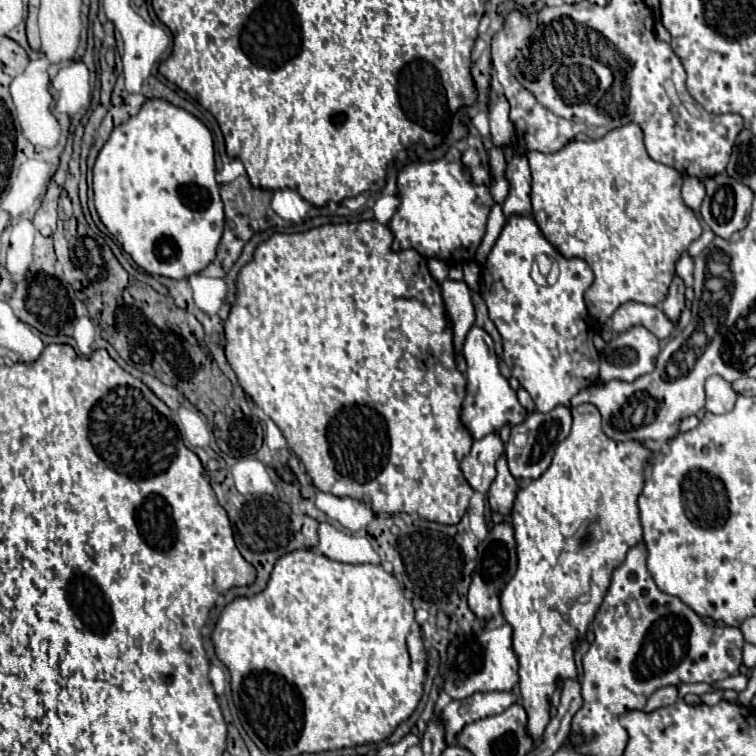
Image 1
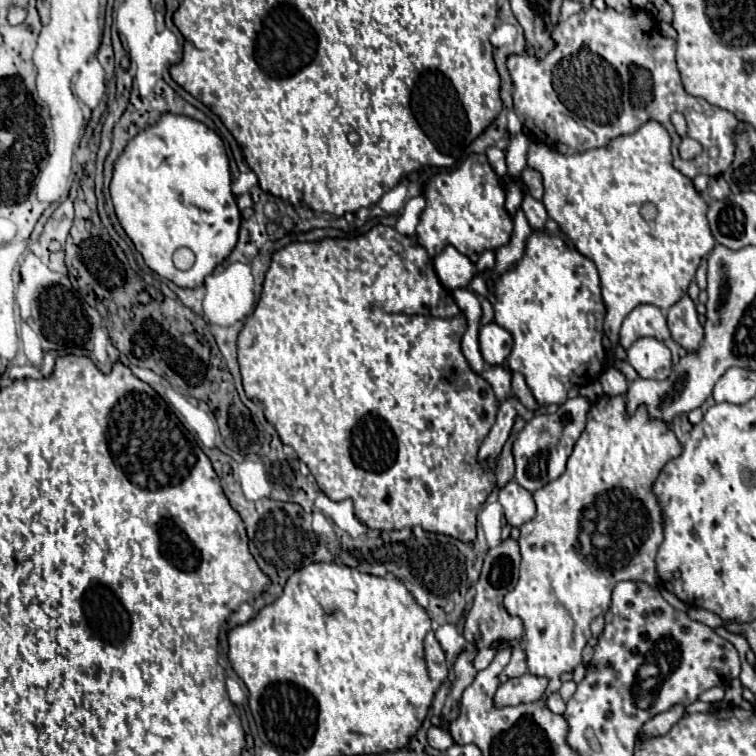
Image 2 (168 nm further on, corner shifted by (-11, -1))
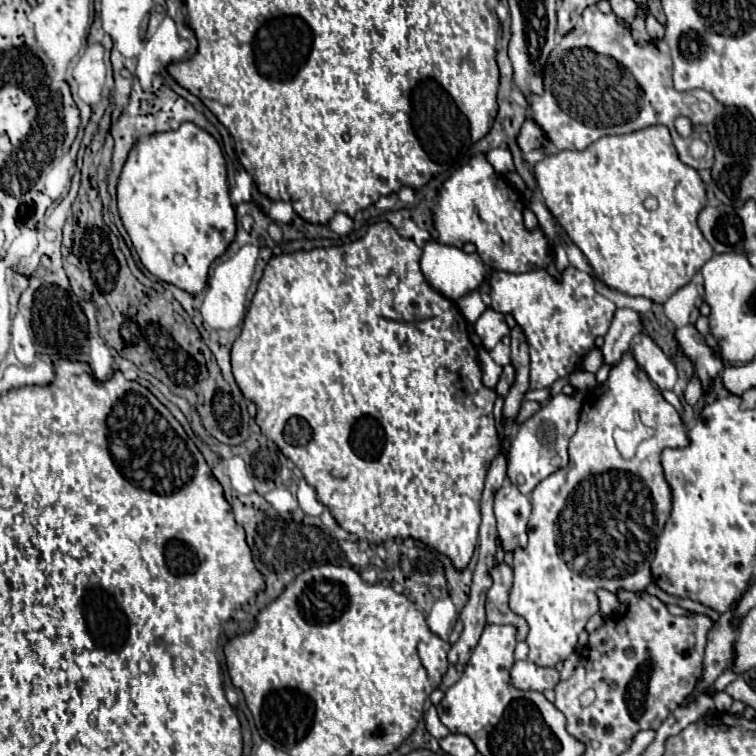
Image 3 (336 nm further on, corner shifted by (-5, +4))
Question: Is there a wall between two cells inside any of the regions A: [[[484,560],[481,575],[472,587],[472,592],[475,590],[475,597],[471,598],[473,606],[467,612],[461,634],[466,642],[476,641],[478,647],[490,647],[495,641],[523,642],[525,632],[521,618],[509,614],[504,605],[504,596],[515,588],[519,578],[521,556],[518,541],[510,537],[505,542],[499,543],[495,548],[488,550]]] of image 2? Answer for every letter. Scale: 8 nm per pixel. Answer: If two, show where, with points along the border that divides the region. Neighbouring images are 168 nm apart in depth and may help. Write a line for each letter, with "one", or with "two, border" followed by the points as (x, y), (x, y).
A: one

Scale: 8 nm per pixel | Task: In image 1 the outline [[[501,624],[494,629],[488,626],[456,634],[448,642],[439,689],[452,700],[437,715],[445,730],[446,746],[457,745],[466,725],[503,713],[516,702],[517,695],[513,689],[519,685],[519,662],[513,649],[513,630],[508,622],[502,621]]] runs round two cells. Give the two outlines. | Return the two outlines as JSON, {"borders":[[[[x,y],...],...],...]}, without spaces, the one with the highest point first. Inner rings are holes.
{"borders":[[[[502,621],[501,624],[494,629],[488,626],[456,634],[448,642],[439,689],[452,700],[464,700],[474,693],[513,692],[519,685],[519,662],[513,649],[513,630],[508,622]]],[[[514,692],[474,693],[464,700],[451,700],[437,719],[444,727],[446,746],[457,745],[462,729],[474,721],[503,713],[516,702]]]]}

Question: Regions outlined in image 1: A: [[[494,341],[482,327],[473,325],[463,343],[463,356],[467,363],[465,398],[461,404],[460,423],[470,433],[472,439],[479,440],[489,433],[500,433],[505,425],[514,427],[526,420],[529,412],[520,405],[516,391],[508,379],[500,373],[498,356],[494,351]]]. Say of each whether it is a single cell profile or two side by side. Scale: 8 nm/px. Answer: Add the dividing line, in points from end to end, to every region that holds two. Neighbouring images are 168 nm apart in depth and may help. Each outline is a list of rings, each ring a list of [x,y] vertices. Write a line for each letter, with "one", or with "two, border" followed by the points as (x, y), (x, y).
A: one

